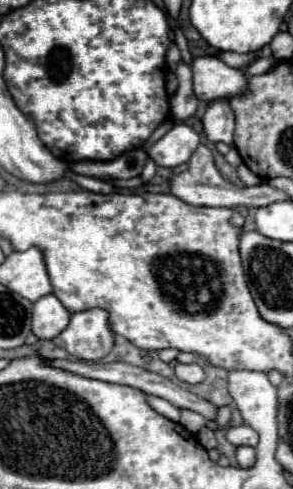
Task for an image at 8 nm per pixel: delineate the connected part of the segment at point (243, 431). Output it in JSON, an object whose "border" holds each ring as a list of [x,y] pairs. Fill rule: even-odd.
{"border":[[[248,425],[228,427],[224,433],[226,433],[226,439],[228,439],[232,445],[236,445],[236,447],[240,447],[240,445],[256,447],[256,445],[258,445],[258,433],[256,433],[252,427],[248,427]]]}

